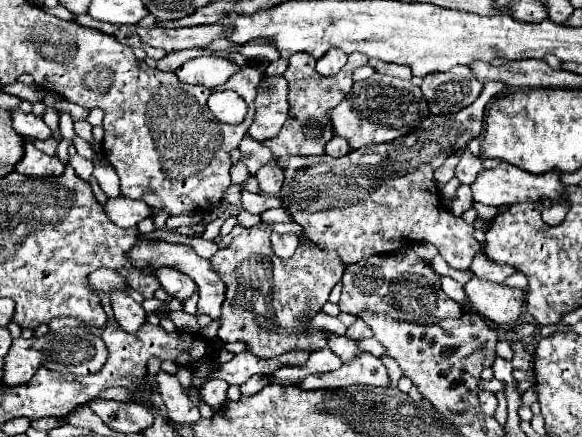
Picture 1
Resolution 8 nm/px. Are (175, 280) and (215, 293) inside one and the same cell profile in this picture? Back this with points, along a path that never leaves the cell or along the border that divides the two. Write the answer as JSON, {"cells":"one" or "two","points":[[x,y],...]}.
{"cells":"two","points":[[154,270],[159,269],[159,267],[167,266],[182,271],[183,273],[189,275],[189,277],[191,277],[193,281],[195,281],[196,291]]}

